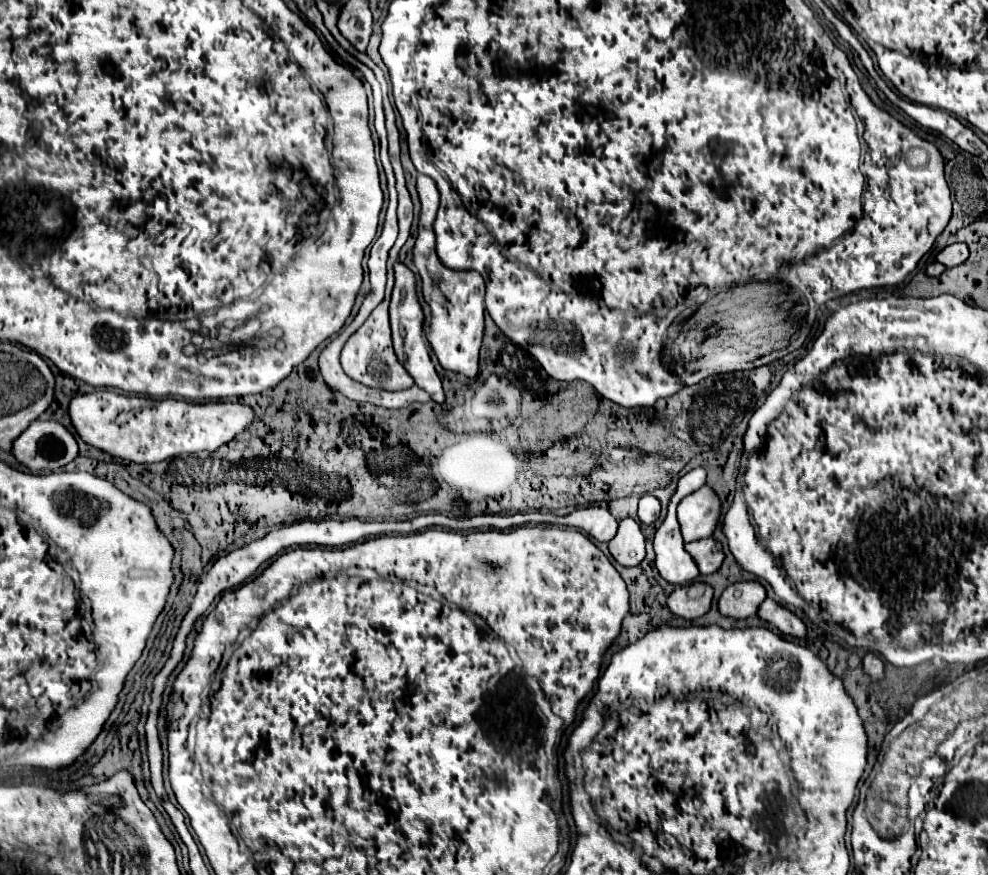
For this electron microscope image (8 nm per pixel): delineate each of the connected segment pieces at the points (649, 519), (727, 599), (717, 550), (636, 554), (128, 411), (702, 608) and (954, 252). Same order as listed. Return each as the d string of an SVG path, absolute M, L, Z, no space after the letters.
M643 494L639 500L639 510L637 510L639 520L643 524L653 524L657 520L659 512L661 512L661 502L651 494Z
M737 582L725 588L717 608L727 618L749 618L757 614L759 604L765 600L765 588L759 582Z
M703 538L691 544L685 544L685 550L691 554L691 558L695 558L701 574L713 574L715 570L719 570L723 562L721 544L715 542L713 538Z
M623 518L619 522L617 536L609 542L611 556L627 568L639 566L645 558L645 536L633 518Z
M97 390L73 396L67 412L85 444L137 464L161 462L165 458L201 450L217 450L255 420L251 406L223 402L193 404L175 398L155 400L145 396L125 396L115 390Z
M709 584L703 586L703 594L699 598L689 598L687 586L679 586L667 598L667 606L675 616L685 620L695 620L709 610L711 600L713 600L713 588Z
M959 242L959 244L951 244L951 246L943 248L943 250L935 256L935 260L941 262L945 268L953 268L953 266L963 264L963 262L967 260L967 256L969 256L969 248Z

